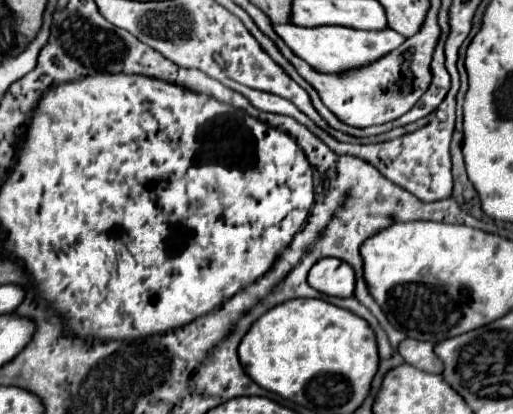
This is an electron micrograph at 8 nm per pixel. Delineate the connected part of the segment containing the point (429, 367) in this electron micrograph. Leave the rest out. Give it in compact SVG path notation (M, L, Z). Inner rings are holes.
M405 339L405 341L401 341L397 351L405 359L407 365L413 365L427 373L443 373L443 363L441 363L441 359L437 359L437 355L433 351L433 343Z

